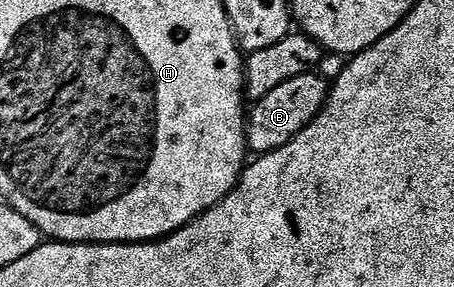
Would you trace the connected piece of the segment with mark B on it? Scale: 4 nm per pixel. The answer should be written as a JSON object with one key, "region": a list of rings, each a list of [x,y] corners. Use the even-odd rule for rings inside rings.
{"region":[[[306,72],[289,82],[281,82],[277,90],[265,94],[265,98],[254,101],[252,110],[247,116],[247,147],[252,153],[262,154],[284,148],[305,126],[317,118],[329,97],[329,84],[315,72]]]}

